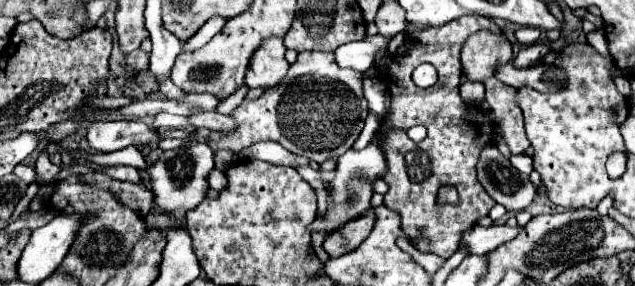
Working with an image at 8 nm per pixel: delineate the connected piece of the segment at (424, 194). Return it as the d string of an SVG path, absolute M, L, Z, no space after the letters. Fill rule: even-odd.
M463 16L441 28L421 30L421 34L417 34L413 26L407 26L411 40L409 54L389 56L379 66L393 94L391 124L395 126L385 144L385 158L389 166L389 172L383 178L389 184L389 192L385 194L385 206L401 216L401 230L423 254L433 252L441 258L453 256L457 252L461 232L469 230L477 222L477 218L487 216L489 210L495 206L493 198L479 184L475 166L481 148L487 144L487 140L491 140L497 122L501 136L505 138L513 154L523 154L529 148L529 140L523 128L523 114L515 104L517 88L505 86L495 78L485 82L487 102L489 106L493 106L489 114L481 112L477 106L471 108L459 96L461 46L471 34L483 28L501 32L501 28L485 16ZM423 62L433 64L439 74L437 84L431 88L419 88L411 78L411 72ZM417 124L423 124L427 128L427 138L421 142L413 142L405 134L407 128ZM441 186L455 186L455 190L459 192L457 206L437 206L437 194ZM419 236L421 240L417 240Z

